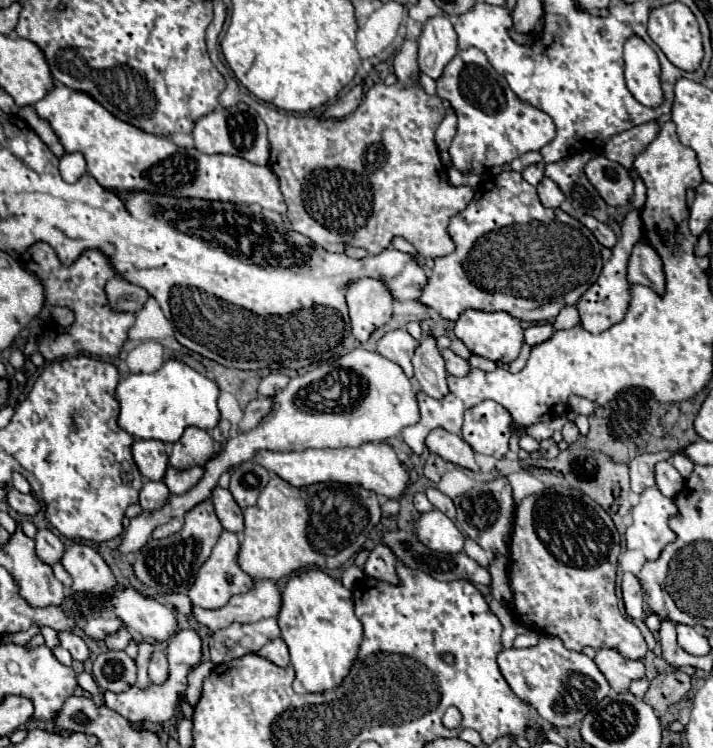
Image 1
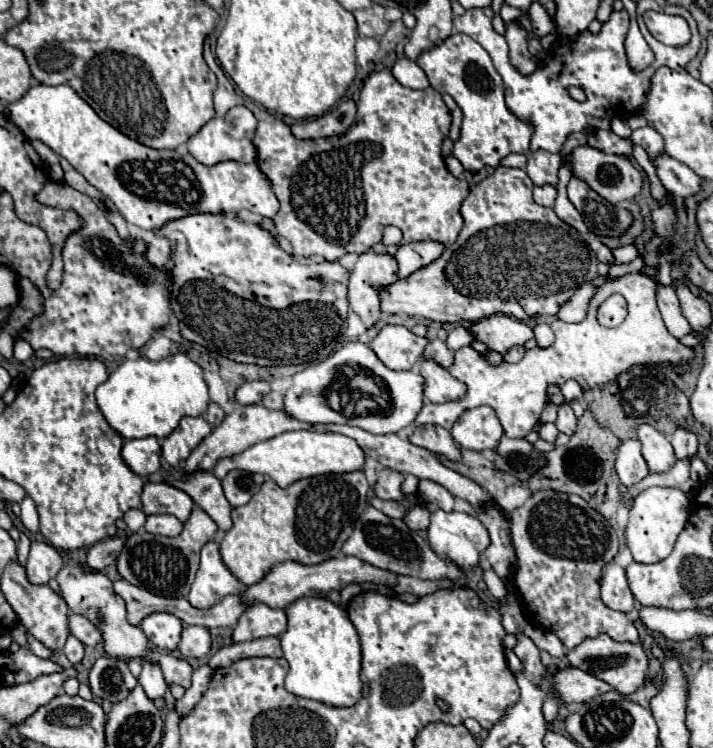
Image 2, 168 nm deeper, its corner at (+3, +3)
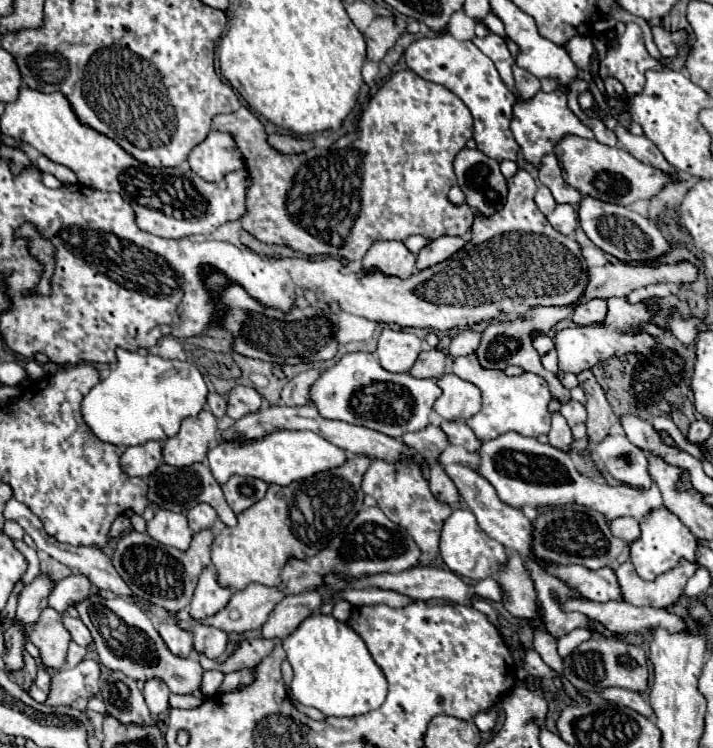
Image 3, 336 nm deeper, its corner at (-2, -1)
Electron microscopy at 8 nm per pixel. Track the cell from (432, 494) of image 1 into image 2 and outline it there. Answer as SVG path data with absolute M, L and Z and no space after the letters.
M422 479L420 485L418 485L418 495L422 497L422 501L426 505L430 505L434 509L436 507L442 509L442 511L452 511L454 509L454 495L434 481Z

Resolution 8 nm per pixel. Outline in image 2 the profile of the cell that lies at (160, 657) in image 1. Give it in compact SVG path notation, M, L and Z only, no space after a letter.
M148 661L142 663L142 673L138 681L150 699L160 699L168 691L168 685L162 677L162 669L158 669L158 665L150 665Z

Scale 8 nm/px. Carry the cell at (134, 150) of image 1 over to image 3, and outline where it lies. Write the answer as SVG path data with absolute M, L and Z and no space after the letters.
M21 87L19 97L5 105L1 133L19 141L23 139L23 143L33 145L51 161L69 167L77 175L79 183L101 191L117 191L135 209L139 229L159 237L181 239L194 235L198 242L204 241L204 235L213 233L219 225L235 221L245 213L245 191L249 187L245 169L227 173L227 177L217 183L201 179L191 169L151 169L135 161L109 137L83 125L61 93L47 95Z

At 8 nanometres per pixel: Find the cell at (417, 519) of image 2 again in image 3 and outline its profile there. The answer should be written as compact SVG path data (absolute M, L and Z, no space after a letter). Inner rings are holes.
M371 461L367 473L363 475L361 489L365 495L371 495L379 509L397 525L405 527L407 533L411 533L415 545L419 545L421 557L419 565L431 565L435 557L439 555L439 537L445 519L453 513L451 505L441 505L435 501L433 493L429 491L429 485L421 473L421 467L417 463L397 461L395 465L387 461ZM443 515L443 517L441 517Z

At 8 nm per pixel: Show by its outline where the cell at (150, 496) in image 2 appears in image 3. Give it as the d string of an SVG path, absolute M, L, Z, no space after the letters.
M199 503L195 505L189 513L187 513L187 519L189 519L189 527L197 533L197 531L203 531L203 529L213 529L213 523L219 521L215 509L211 509L211 505L207 503Z

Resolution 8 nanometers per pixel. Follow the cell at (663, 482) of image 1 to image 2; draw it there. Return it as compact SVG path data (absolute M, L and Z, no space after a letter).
M640 425L638 439L642 443L642 455L648 463L650 473L666 473L674 467L676 459L668 437L658 433L652 425Z

